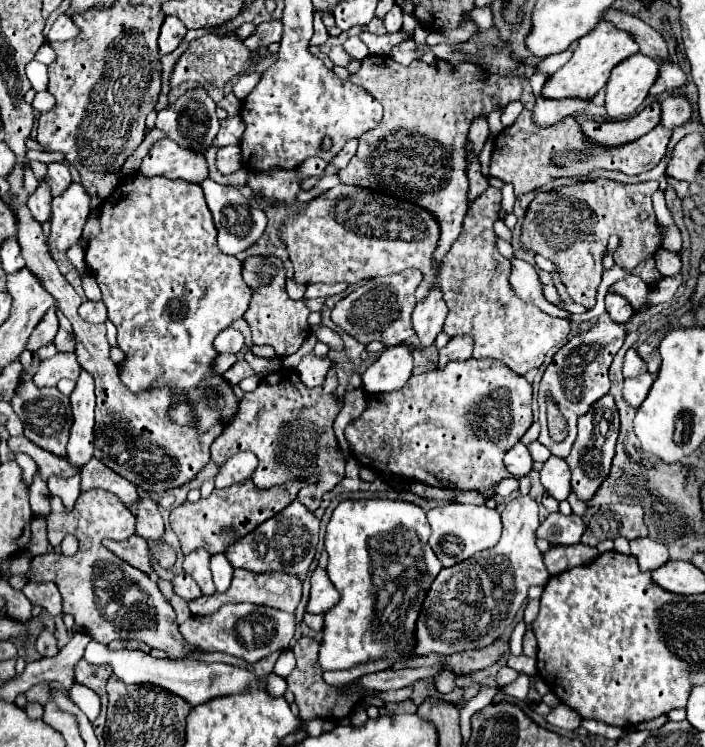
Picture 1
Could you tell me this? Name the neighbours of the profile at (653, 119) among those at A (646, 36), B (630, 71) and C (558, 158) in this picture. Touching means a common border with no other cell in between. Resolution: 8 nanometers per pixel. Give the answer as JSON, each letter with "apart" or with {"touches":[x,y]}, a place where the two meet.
{"A":"apart","B":{"touches":[623,118]},"C":{"touches":[609,146]}}

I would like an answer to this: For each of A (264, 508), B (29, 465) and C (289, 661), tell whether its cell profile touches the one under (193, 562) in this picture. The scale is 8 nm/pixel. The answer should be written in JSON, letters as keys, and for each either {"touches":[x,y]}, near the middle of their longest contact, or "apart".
{"A":{"touches":[200,548]},"B":"apart","C":"apart"}

